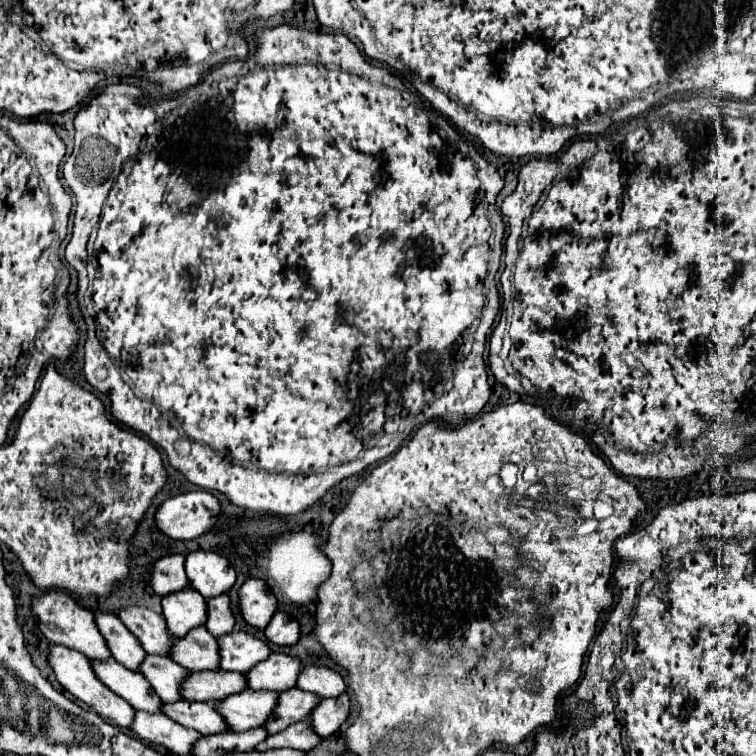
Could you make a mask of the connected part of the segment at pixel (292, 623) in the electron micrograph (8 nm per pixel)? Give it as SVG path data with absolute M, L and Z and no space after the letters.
M276 613L264 629L264 639L280 647L294 645L298 637L300 637L300 625L296 619L288 617L286 613Z

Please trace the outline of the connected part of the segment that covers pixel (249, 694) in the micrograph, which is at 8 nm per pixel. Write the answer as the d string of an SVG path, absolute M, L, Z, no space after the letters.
M244 689L214 703L214 709L224 717L230 731L244 731L264 725L264 717L272 715L278 693Z

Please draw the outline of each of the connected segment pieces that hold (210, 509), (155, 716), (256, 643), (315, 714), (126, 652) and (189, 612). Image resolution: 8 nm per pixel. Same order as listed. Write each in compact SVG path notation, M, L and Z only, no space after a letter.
M192 491L164 501L156 509L154 519L162 535L186 541L210 531L216 515L220 515L218 499L208 491Z
M136 711L130 729L142 741L152 745L162 745L176 755L188 755L192 749L192 743L202 737L192 729L184 729L182 725L168 721L168 717L162 717L162 713Z
M232 631L218 637L220 669L246 673L252 665L264 661L270 655L264 639L256 639L244 631Z
M346 693L332 699L322 699L310 713L312 731L324 739L346 721L348 713L350 713L350 699Z
M92 609L92 613L112 657L126 669L136 669L136 665L140 665L140 661L146 657L146 653L140 649L140 643L132 637L132 633L128 633L124 623L120 623L114 613L102 609Z
M186 587L182 591L162 597L162 615L174 637L184 637L188 629L204 625L206 617L206 599L200 597L194 589Z

